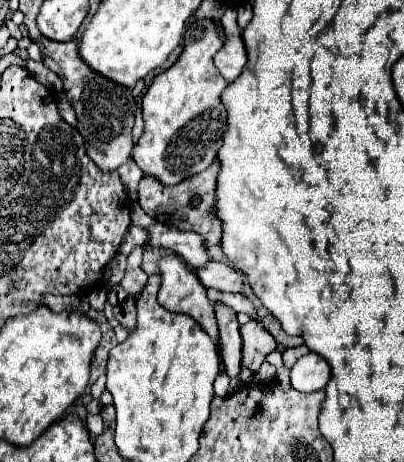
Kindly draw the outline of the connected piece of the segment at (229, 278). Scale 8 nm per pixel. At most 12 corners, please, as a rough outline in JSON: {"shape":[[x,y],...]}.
{"shape":[[215,260],[195,272],[205,288],[241,292],[243,272]]}

